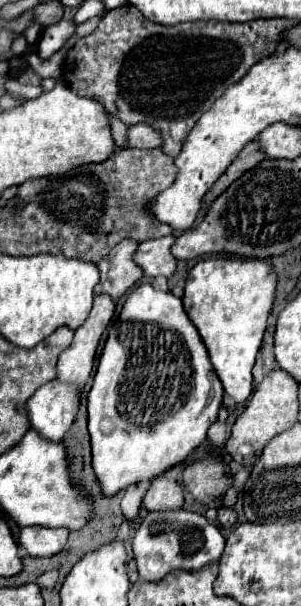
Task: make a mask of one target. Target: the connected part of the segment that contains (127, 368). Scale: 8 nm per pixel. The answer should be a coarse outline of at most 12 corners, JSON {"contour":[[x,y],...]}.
{"contour":[[148,283],[92,391],[104,495],[182,463],[222,383],[182,299]]}

